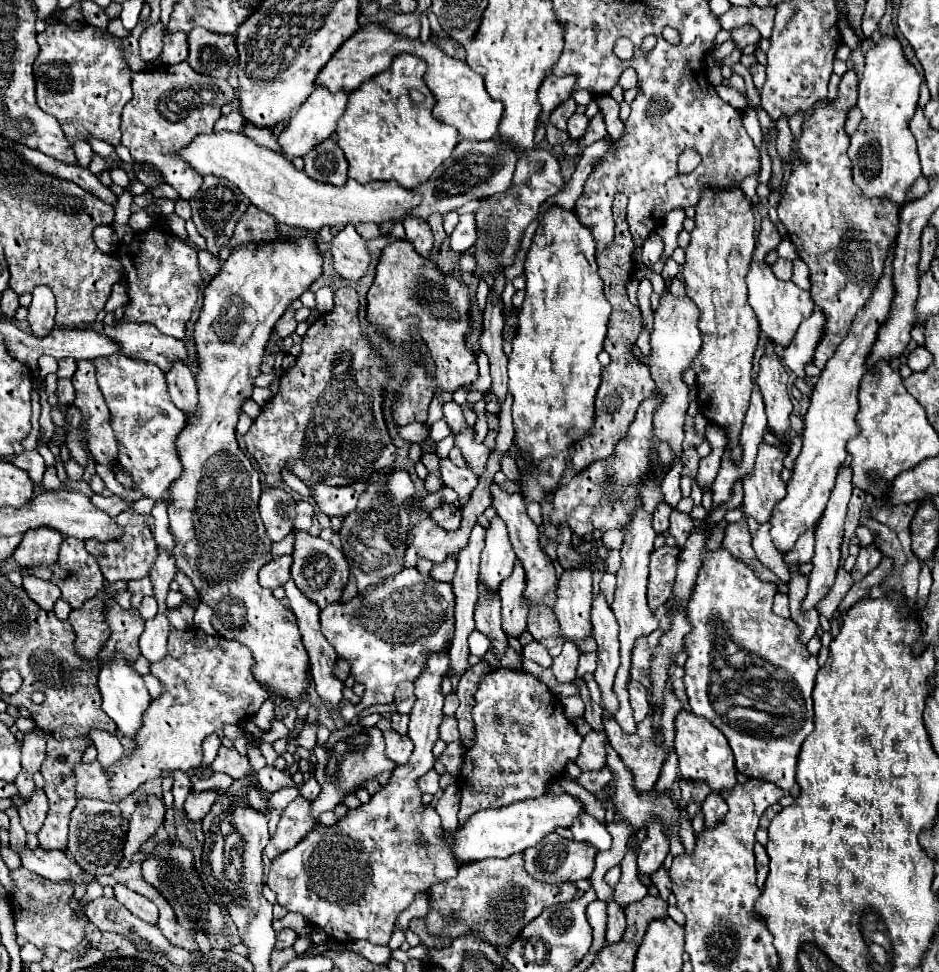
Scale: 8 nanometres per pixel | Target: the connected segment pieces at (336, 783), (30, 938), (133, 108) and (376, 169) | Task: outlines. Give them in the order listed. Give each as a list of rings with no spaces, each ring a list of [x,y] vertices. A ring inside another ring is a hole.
[[[347,724],[343,730],[335,730],[329,740],[323,746],[315,746],[315,772],[313,776],[317,778],[317,782],[323,786],[323,792],[313,800],[311,804],[311,818],[319,818],[319,814],[333,810],[345,794],[355,792],[357,788],[361,788],[363,780],[377,776],[379,772],[391,772],[395,768],[395,764],[391,764],[391,760],[387,760],[385,752],[385,740],[383,734],[379,732],[377,726],[359,726],[359,724]]]
[[[23,866],[9,872],[15,884],[11,908],[15,916],[15,932],[17,932],[17,944],[23,948],[27,942],[35,944],[37,948],[45,946],[57,946],[63,950],[71,950],[83,942],[87,936],[87,918],[79,916],[75,918],[69,902],[73,898],[73,886],[69,880],[51,882],[41,876],[31,874]]]
[[[187,62],[169,66],[169,64],[155,64],[149,66],[143,72],[137,72],[131,76],[131,88],[133,98],[125,104],[123,116],[121,116],[121,144],[129,148],[131,158],[139,164],[149,164],[155,170],[159,170],[169,186],[173,186],[183,200],[189,200],[193,194],[199,192],[203,178],[199,172],[191,170],[191,166],[177,156],[175,150],[183,150],[191,144],[191,140],[199,134],[211,134],[215,120],[221,116],[221,106],[231,104],[235,100],[235,90],[229,86],[227,80],[215,80],[211,76],[203,76],[189,68]]]
[[[399,54],[391,66],[351,92],[345,114],[337,122],[337,144],[349,162],[349,176],[359,184],[371,180],[397,180],[413,190],[455,150],[459,134],[455,128],[435,120],[431,110],[435,96],[423,82],[425,62],[415,54]],[[411,90],[425,94],[424,100],[412,100]]]

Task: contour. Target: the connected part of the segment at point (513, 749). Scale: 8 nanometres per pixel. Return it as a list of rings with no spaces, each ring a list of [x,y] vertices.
[[[501,668],[483,676],[475,692],[471,716],[475,722],[475,742],[465,748],[465,760],[457,776],[457,784],[461,790],[461,808],[457,814],[459,826],[467,822],[469,816],[473,816],[475,812],[543,796],[549,784],[565,772],[567,762],[575,762],[579,756],[579,746],[583,738],[577,734],[573,722],[565,718],[561,700],[539,678],[529,672]]]

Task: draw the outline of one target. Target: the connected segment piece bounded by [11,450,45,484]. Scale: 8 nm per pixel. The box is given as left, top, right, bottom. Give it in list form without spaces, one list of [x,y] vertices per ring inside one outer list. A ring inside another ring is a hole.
[[[25,450],[25,452],[17,454],[17,456],[13,456],[11,462],[13,462],[17,468],[27,470],[29,476],[31,476],[31,480],[33,480],[35,484],[41,482],[43,472],[45,472],[45,462],[43,462],[43,458],[41,458],[41,454],[39,454],[37,450]]]

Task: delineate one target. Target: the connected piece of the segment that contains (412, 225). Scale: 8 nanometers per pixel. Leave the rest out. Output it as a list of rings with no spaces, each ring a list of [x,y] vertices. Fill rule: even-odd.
[[[407,214],[405,220],[403,220],[403,226],[405,226],[407,240],[415,246],[415,250],[421,256],[429,258],[429,252],[431,252],[431,246],[433,246],[433,232],[431,232],[429,224],[415,214]]]

